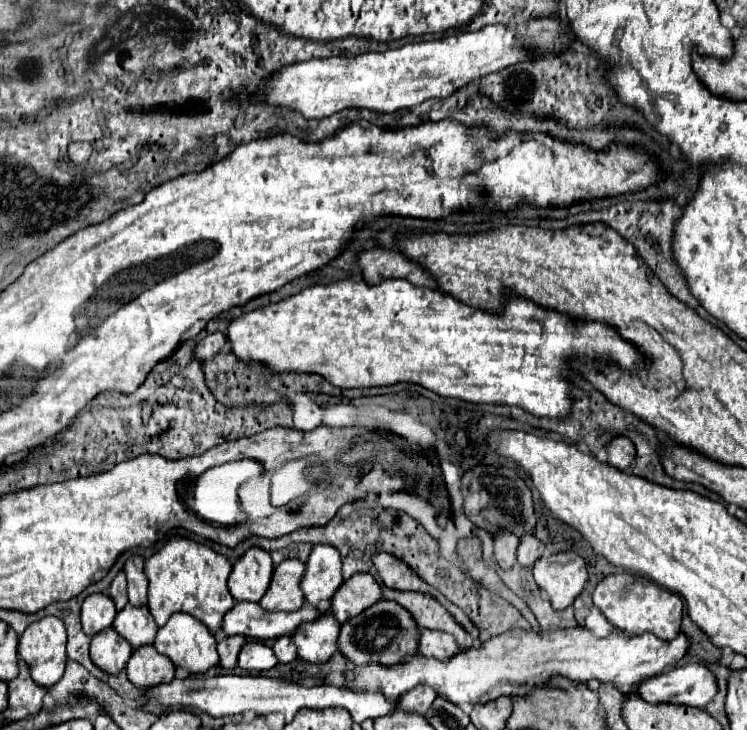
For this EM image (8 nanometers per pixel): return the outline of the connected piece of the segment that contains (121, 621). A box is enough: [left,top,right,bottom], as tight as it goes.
[114,605,158,647]

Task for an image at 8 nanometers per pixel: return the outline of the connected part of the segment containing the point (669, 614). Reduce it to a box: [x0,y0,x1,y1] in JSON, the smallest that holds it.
[594,573,684,641]

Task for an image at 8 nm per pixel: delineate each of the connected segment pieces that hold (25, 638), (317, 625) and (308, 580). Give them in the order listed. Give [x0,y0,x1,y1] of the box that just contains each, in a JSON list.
[[18,617,66,687],[292,613,340,663],[300,545,342,605]]

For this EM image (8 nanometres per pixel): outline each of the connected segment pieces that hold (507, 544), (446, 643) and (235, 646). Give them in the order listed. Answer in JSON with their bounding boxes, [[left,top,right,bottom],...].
[[494,531,518,569],[418,629,460,659],[218,635,246,669]]

